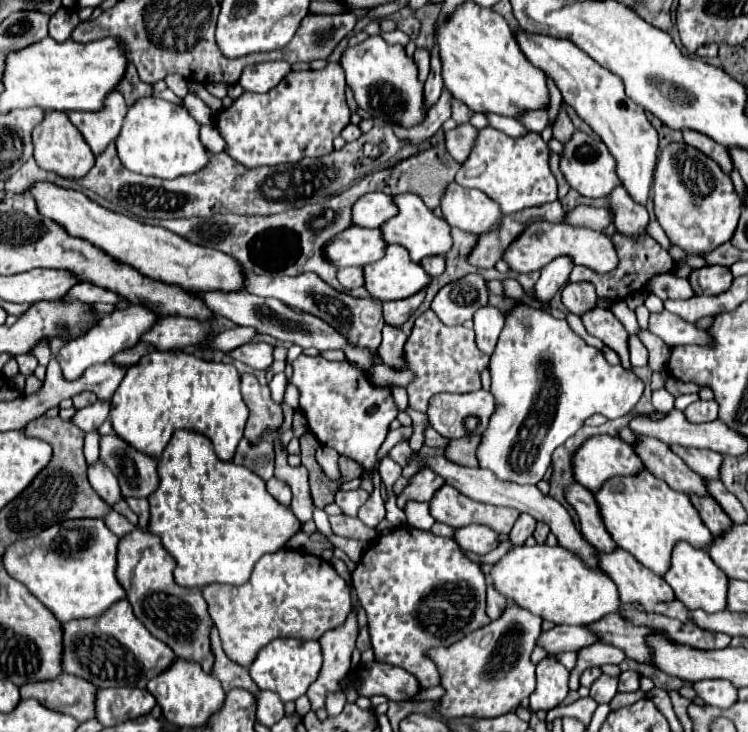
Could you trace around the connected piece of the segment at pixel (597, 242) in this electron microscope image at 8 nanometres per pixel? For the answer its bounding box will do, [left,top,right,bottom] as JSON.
[502,222,618,274]

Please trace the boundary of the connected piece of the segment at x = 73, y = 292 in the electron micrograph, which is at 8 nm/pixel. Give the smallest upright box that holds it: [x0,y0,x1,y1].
[66,282,122,304]

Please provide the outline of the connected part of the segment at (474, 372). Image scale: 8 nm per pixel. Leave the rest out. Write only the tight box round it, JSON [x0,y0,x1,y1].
[400,310,488,412]

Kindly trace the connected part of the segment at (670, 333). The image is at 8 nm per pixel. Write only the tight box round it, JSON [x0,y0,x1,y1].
[648,310,712,346]

